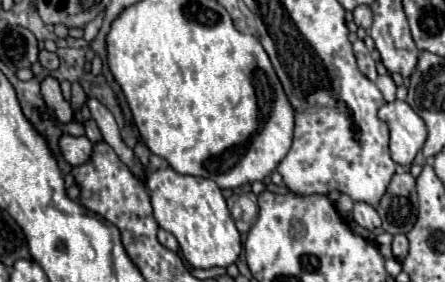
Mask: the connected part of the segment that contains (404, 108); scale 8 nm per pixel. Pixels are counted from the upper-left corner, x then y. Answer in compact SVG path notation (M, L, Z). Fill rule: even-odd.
M402 100L386 102L378 118L390 128L390 156L396 164L410 166L426 142L424 120Z

